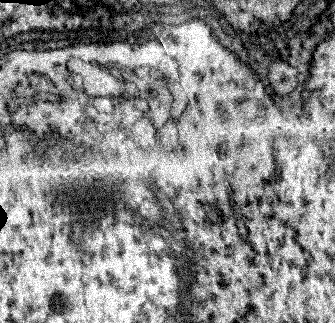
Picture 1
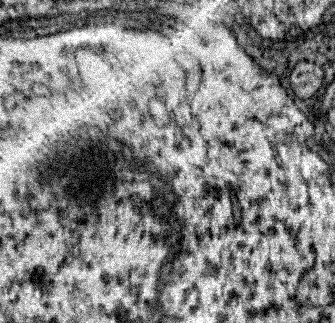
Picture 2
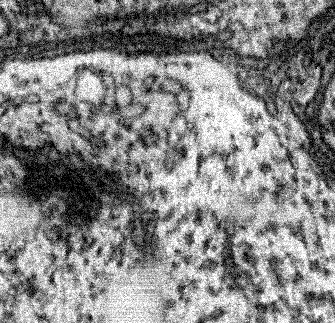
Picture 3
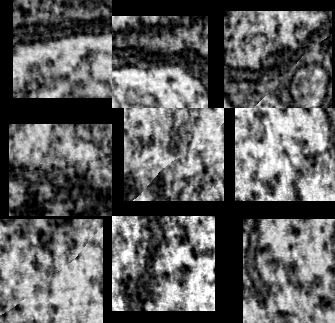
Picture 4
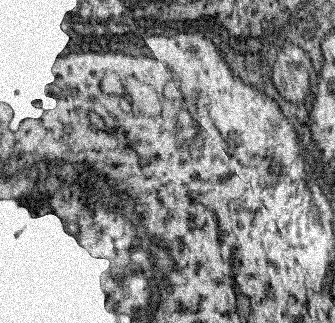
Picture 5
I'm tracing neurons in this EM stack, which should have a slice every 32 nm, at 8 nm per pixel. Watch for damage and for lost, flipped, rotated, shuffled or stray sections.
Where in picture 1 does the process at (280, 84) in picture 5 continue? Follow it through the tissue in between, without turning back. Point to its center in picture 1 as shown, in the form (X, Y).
(283, 76)

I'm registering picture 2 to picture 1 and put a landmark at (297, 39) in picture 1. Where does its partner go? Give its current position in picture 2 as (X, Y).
(324, 41)

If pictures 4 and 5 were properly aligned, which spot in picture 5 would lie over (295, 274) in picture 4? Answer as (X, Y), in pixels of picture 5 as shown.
(271, 290)

